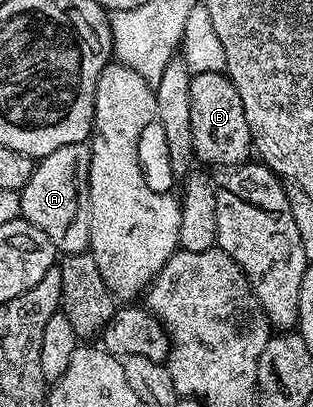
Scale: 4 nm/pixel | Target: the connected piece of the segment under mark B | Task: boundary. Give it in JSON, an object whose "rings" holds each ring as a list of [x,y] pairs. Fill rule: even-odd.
{"rings":[[[207,71],[192,74],[191,139],[194,158],[198,162],[206,161],[212,167],[244,165],[250,160],[253,140],[247,127],[247,115],[243,115],[243,99],[239,99],[239,91],[228,73]]]}

